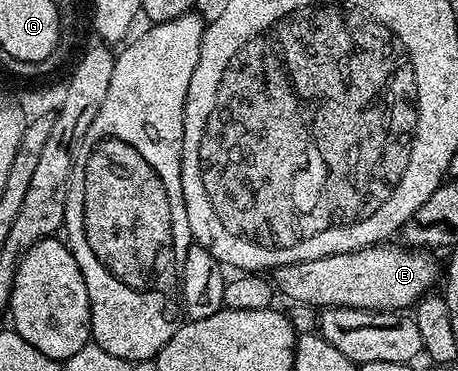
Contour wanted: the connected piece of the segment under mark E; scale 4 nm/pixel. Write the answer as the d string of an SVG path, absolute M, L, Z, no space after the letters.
M379 242L359 251L345 251L336 255L317 257L300 263L286 263L284 267L274 268L275 287L292 303L304 302L316 309L329 307L356 307L366 311L397 311L414 308L415 304L432 290L435 278L440 278L441 267L435 264L435 259L427 249L404 249L387 247L386 242Z

